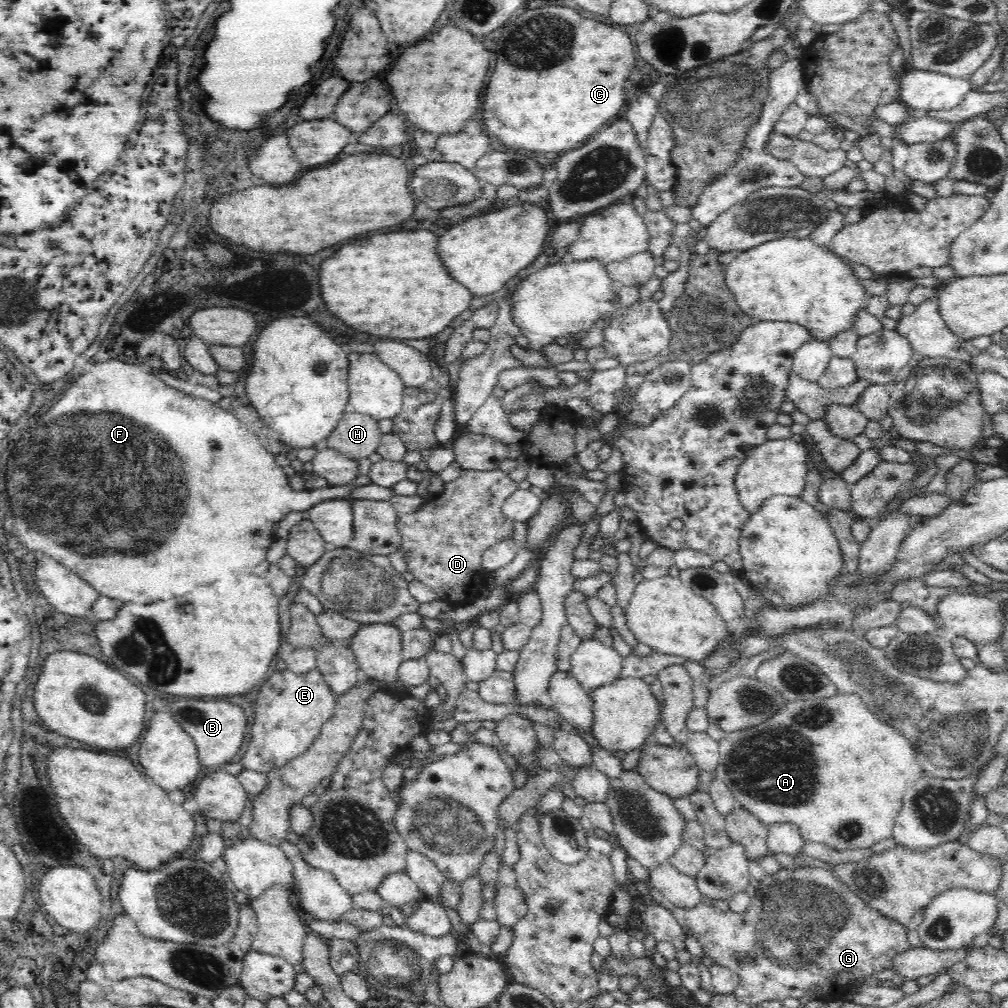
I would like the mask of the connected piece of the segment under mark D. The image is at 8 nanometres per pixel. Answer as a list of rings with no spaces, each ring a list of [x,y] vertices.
[[[463,470],[461,476],[445,484],[444,492],[426,501],[420,510],[400,514],[398,533],[401,536],[399,550],[405,554],[407,567],[414,578],[427,584],[436,592],[438,599],[453,609],[476,600],[484,588],[485,568],[482,566],[483,554],[496,544],[514,535],[513,521],[502,512],[504,502],[519,490],[518,484],[510,479],[510,474],[502,470]]]

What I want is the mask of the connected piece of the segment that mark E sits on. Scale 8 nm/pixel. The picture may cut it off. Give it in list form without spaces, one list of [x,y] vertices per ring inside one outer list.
[[[313,668],[310,672],[296,674],[285,669],[275,670],[257,687],[258,700],[251,739],[241,763],[246,770],[266,773],[282,768],[311,747],[321,728],[335,711],[336,699],[332,689],[324,681],[324,675]]]

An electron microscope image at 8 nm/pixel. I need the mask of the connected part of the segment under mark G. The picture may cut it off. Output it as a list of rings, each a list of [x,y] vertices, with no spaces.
[[[782,868],[774,875],[764,875],[759,887],[750,895],[746,912],[723,911],[702,902],[694,908],[674,907],[670,911],[682,925],[683,934],[697,939],[704,956],[740,977],[740,984],[733,994],[740,1003],[748,1005],[770,1000],[782,1002],[789,997],[800,999],[802,996],[810,1000],[832,996],[835,1001],[853,981],[891,969],[892,959],[912,948],[906,927],[866,904],[828,868]]]

